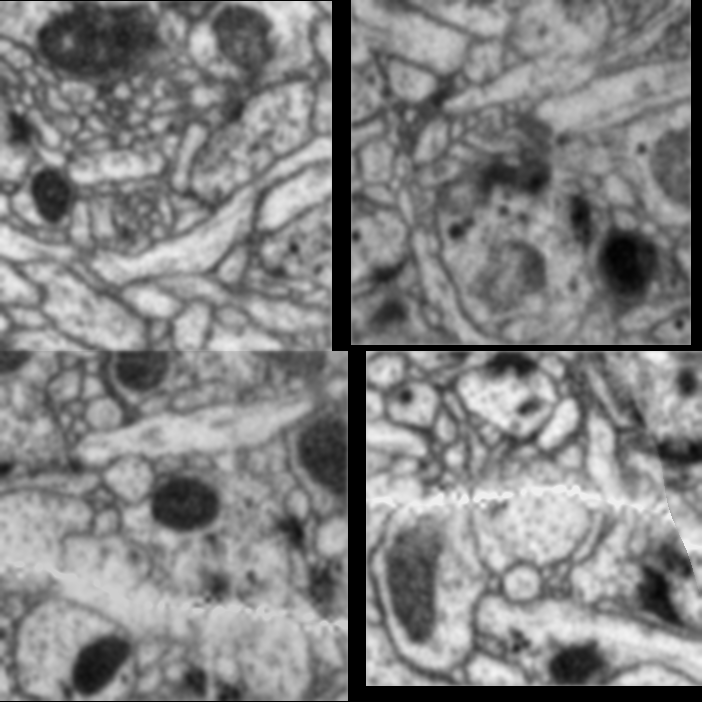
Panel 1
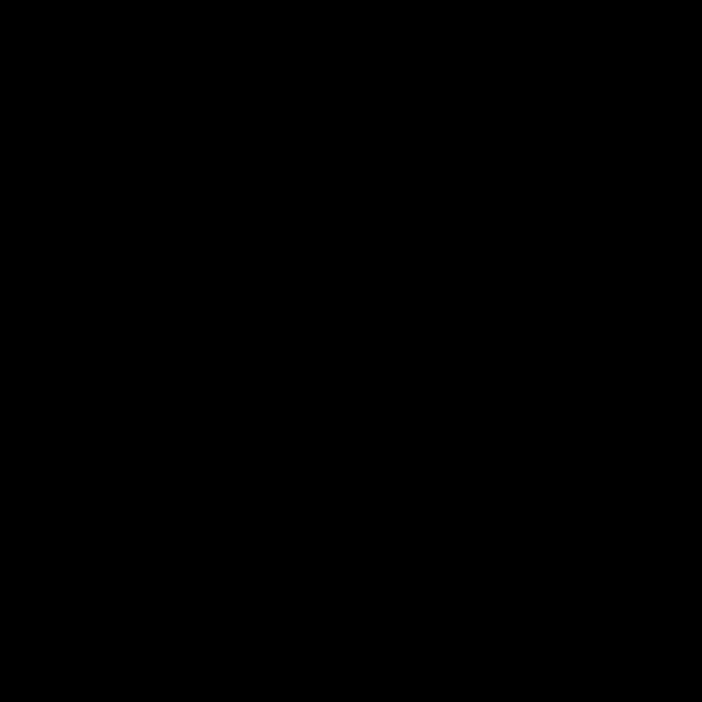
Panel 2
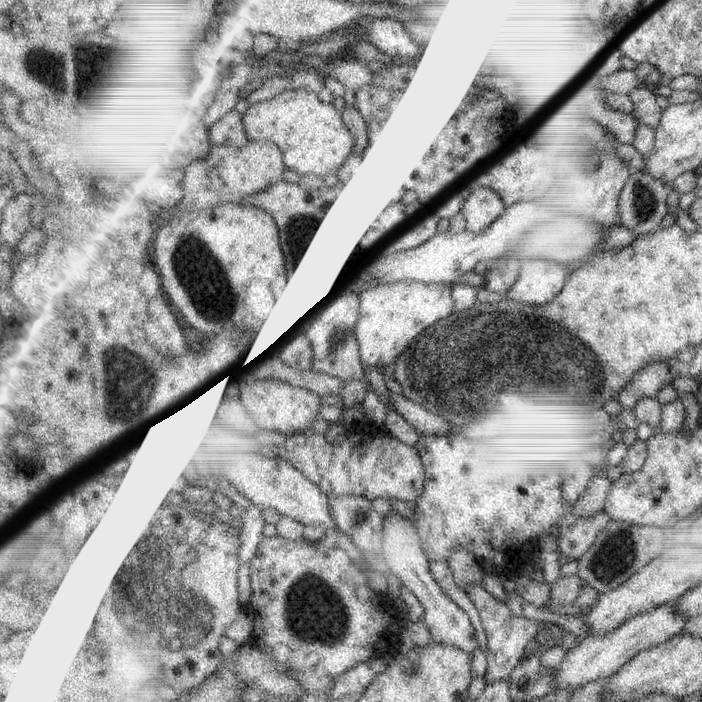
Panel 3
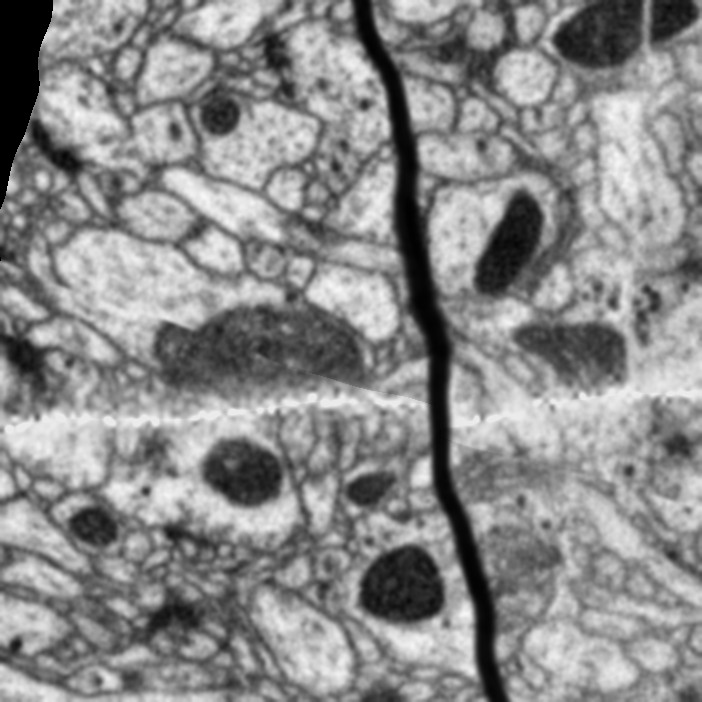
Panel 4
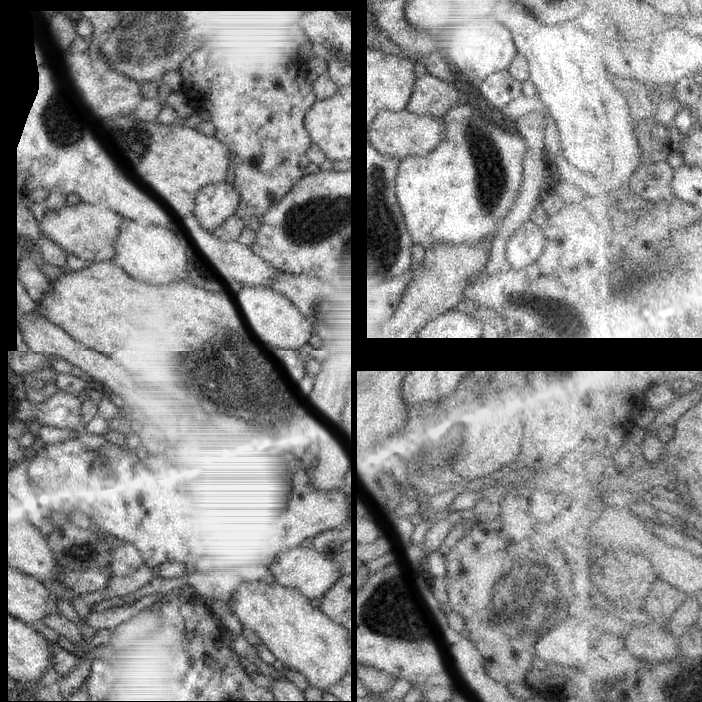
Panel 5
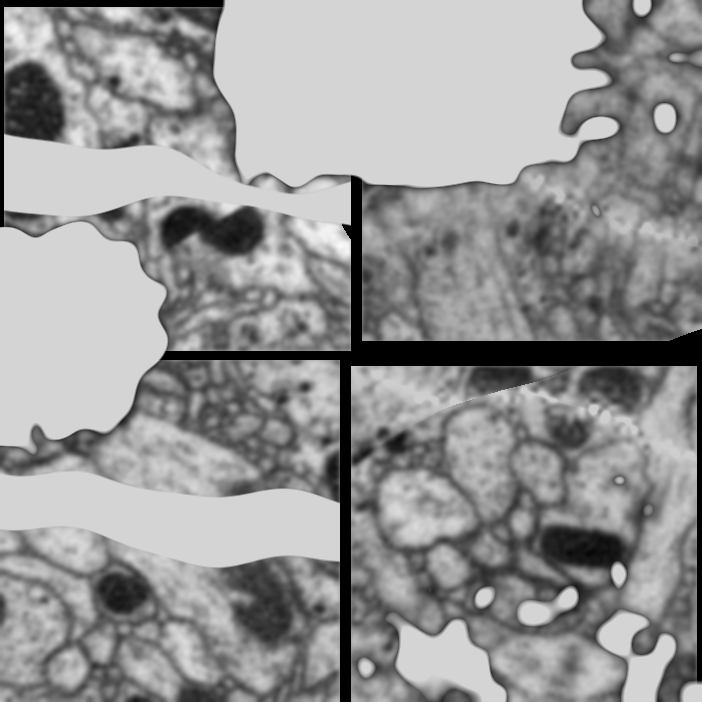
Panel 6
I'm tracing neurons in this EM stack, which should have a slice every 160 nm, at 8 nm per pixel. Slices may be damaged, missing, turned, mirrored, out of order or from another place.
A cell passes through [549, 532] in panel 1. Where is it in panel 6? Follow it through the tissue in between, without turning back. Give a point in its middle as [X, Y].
[8, 623]

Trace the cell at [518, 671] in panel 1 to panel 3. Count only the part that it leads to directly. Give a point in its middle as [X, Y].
[540, 280]

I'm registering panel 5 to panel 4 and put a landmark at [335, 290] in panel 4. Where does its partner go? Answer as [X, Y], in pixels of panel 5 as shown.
[259, 314]

